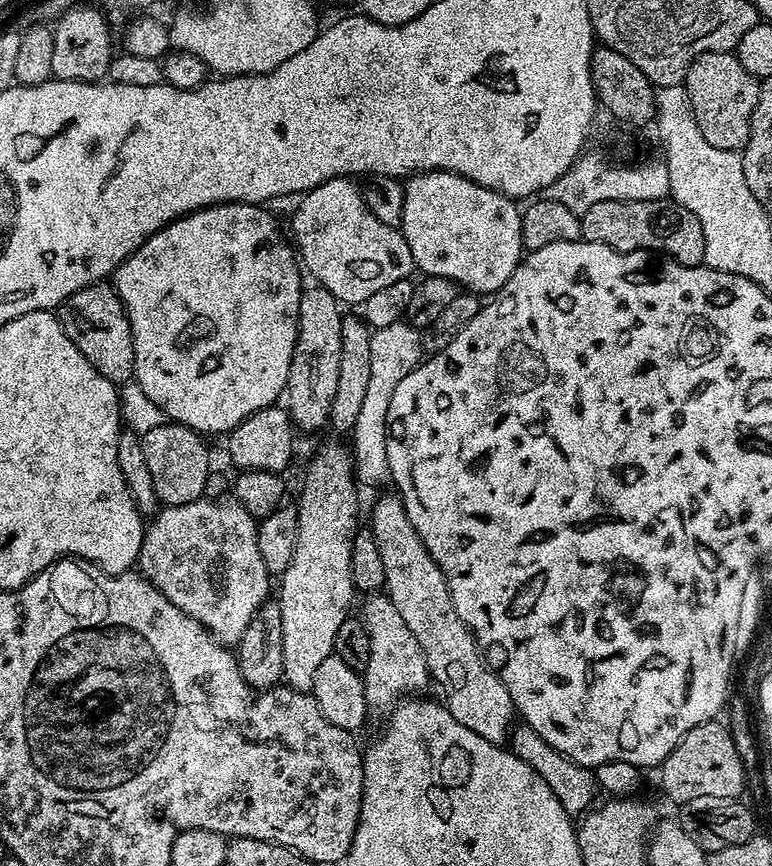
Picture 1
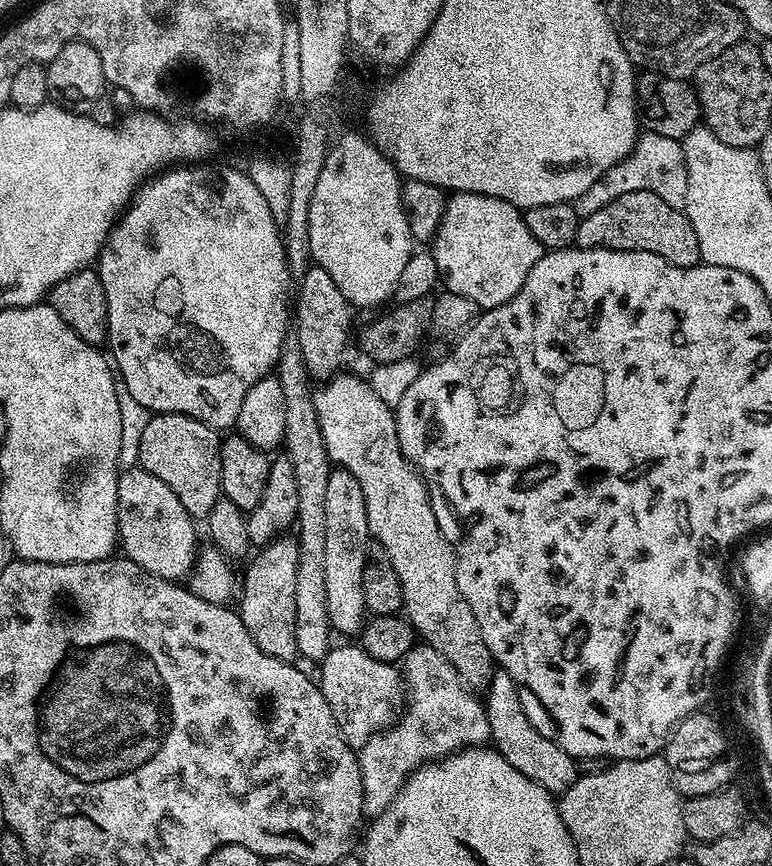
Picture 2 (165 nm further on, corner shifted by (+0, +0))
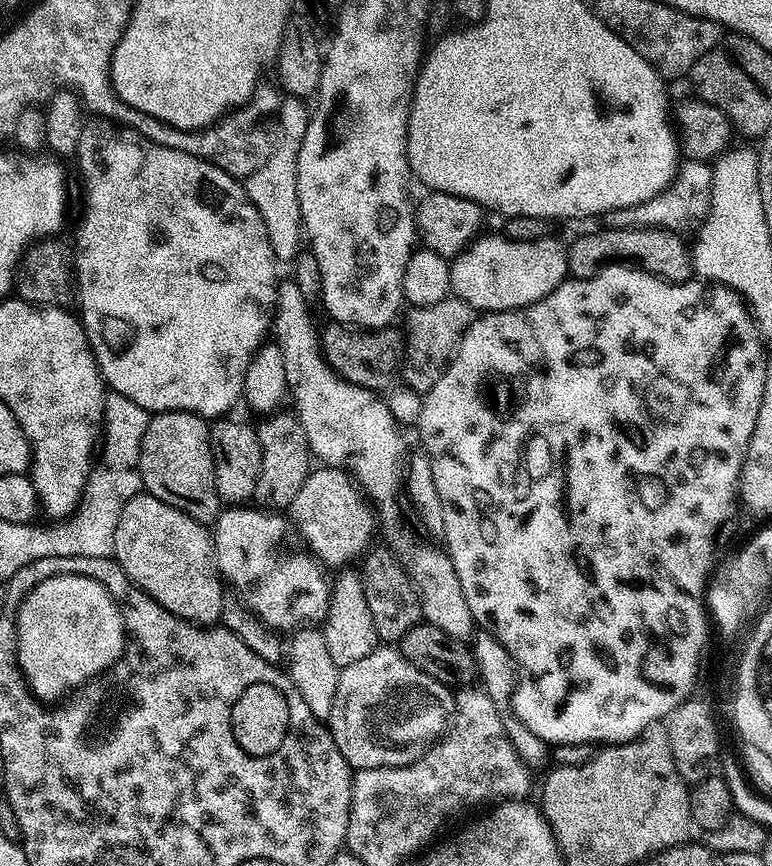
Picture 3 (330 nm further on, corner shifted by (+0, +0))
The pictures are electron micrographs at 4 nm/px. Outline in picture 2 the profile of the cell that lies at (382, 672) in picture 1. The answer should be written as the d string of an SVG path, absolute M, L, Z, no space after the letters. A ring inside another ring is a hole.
M420 642L405 654L402 684L406 689L406 707L402 715L383 732L372 736L358 752L364 810L368 814L384 812L400 793L400 787L421 764L439 760L460 749L487 745L490 740L487 707L472 697L475 695L468 685L437 648Z

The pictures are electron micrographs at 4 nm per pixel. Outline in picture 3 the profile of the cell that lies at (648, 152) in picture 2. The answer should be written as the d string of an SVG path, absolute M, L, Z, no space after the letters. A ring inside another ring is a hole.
M685 159L677 167L675 175L663 191L657 193L652 200L644 204L636 204L632 208L613 208L602 217L603 227L606 228L651 228L659 226L669 228L671 232L681 234L695 233L696 229L708 217L708 207L712 197L712 172L703 160Z

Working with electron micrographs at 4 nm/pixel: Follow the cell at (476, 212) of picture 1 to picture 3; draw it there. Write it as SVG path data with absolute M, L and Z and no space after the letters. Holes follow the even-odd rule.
M481 234L451 261L451 295L460 300L465 300L477 313L487 314L489 312L513 312L515 308L528 308L534 302L546 298L559 286L563 280L569 279L568 249L556 238L546 240L509 240L503 234L487 236Z

